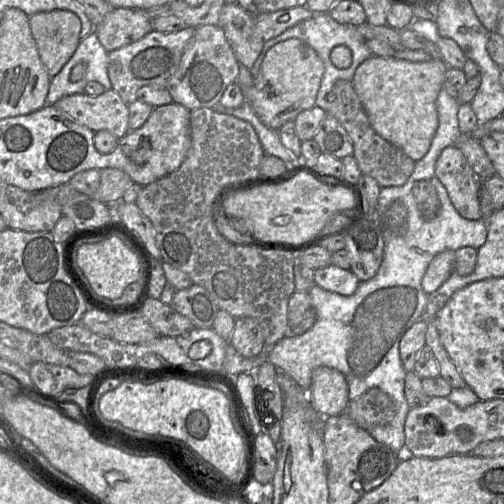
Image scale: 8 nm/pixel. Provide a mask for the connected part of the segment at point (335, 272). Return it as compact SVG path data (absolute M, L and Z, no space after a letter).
M330 264L315 270L314 283L324 290L351 296L355 293L360 280L350 269L342 269Z

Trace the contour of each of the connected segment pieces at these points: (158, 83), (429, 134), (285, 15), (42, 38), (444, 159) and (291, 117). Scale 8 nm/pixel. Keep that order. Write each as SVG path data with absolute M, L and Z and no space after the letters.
M186 27L179 32L151 31L142 39L108 54L108 76L112 89L122 100L131 104L137 100L137 92L143 86L165 88L171 76L178 69L195 27Z
M371 56L362 62L355 71L352 85L371 126L379 136L401 149L415 162L421 160L427 154L437 131L438 113L436 101L448 68L448 65L442 59L410 62L395 57Z
M296 6L275 12L254 15L256 28L265 42L280 35L288 28L313 16L313 12L306 6Z
M67 10L40 12L29 19L40 59L52 78L75 53L81 41L81 21Z
M455 145L443 149L435 164L435 176L445 186L448 196L457 210L465 219L480 220L480 189L483 180L474 172L462 151Z
M287 39L268 50L262 61L259 74L254 78L253 86L247 90L245 102L251 105L264 125L279 130L284 123L294 121L299 113L315 106L323 74L324 64L313 48L300 39Z

